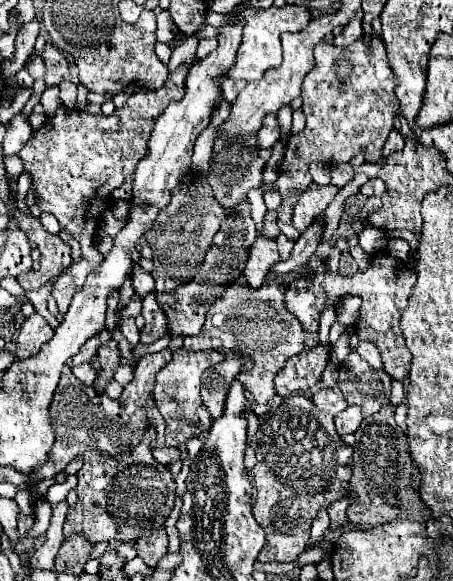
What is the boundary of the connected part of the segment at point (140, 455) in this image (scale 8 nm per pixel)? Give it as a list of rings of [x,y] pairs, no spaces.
[[[148,429],[142,443],[122,457],[108,457],[98,451],[86,451],[82,455],[84,467],[78,471],[78,503],[68,511],[64,523],[64,537],[82,533],[90,543],[100,541],[136,541],[152,535],[164,525],[166,517],[174,509],[176,483],[166,465],[160,465],[152,457],[152,441],[156,433]]]

